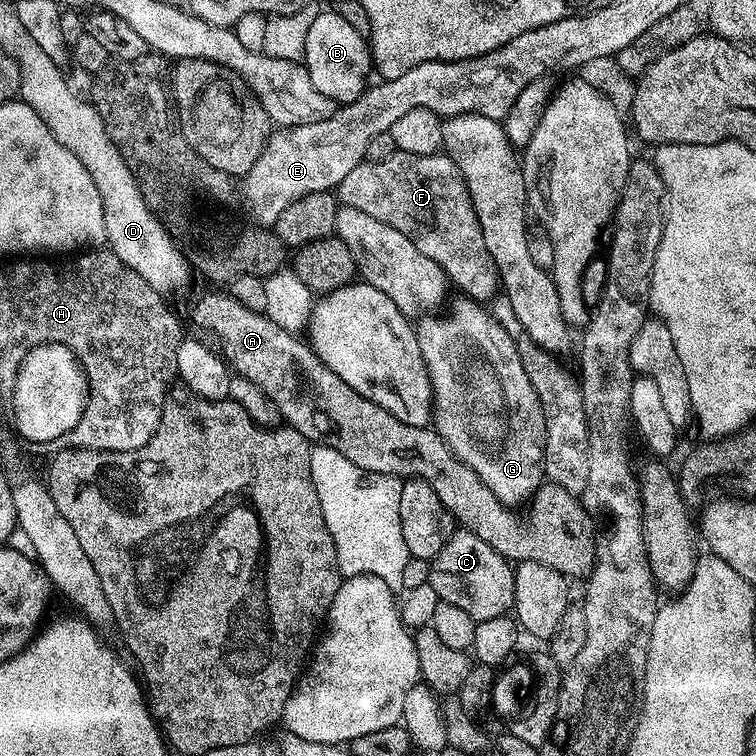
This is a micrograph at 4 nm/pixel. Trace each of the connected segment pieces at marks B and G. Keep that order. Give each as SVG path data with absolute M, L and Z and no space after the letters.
M321 10L311 23L302 63L310 74L310 82L314 82L314 90L318 90L318 94L326 94L326 98L330 98L338 106L352 104L363 94L370 84L368 75L371 77L374 72L369 41L362 34L358 34L358 30L354 30L354 26L350 26L350 22L346 22L346 18L342 18L335 10Z
M460 298L456 304L456 314L448 322L432 322L421 329L419 333L420 349L422 350L422 358L424 359L424 367L427 368L430 378L432 379L432 394L434 399L434 408L438 413L438 431L440 437L450 446L450 450L459 460L466 462L466 466L470 466L470 470L474 470L478 474L478 478L482 478L482 482L486 482L486 486L490 486L490 490L494 490L494 494L502 503L509 506L518 506L522 500L527 501L531 497L545 479L544 474L544 411L540 405L538 394L534 390L534 386L530 382L530 378L526 378L526 370L522 366L522 358L518 354L518 346L514 339L513 333L508 333L490 313L487 312L483 303L467 298Z

